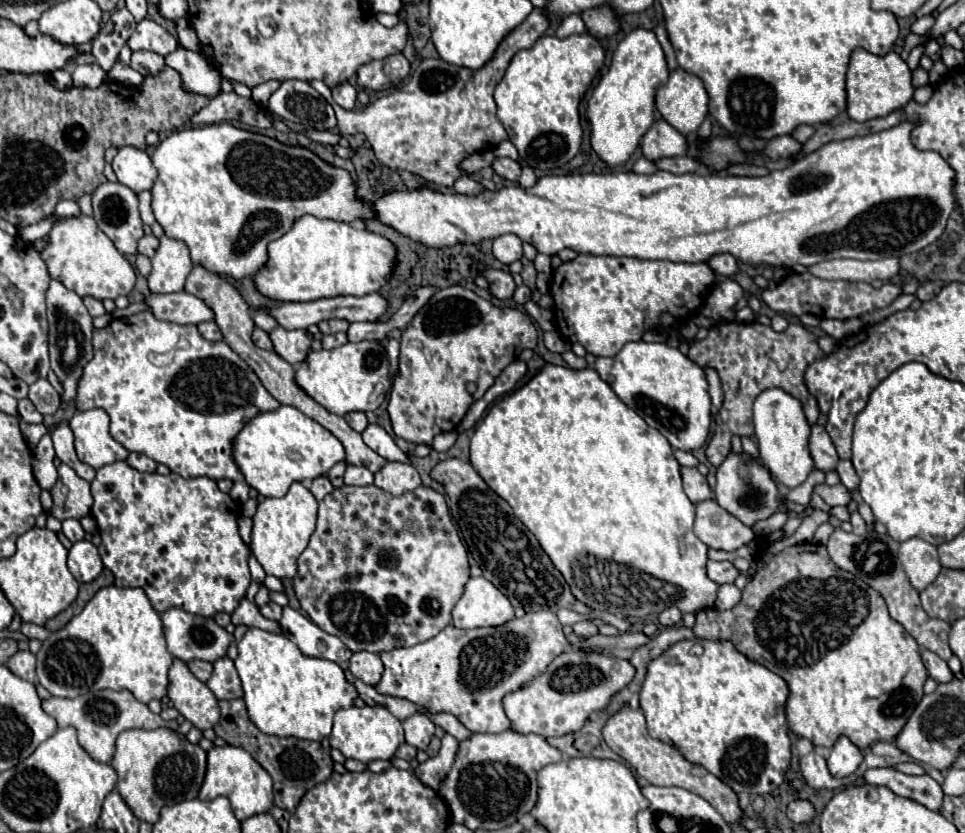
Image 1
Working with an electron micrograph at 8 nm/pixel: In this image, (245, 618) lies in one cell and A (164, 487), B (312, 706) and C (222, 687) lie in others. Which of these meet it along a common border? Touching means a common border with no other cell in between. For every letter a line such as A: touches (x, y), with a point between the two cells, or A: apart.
A: touches (239, 605)
B: touches (265, 630)
C: apart

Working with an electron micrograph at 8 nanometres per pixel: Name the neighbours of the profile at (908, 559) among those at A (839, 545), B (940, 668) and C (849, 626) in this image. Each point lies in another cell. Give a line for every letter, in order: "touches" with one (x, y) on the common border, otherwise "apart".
A: touches (904, 570)
B: apart
C: apart

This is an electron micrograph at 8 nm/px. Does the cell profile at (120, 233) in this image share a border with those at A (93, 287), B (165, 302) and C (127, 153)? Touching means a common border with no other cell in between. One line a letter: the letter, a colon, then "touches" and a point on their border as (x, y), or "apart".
A: touches (108, 237)
B: apart
C: touches (128, 187)

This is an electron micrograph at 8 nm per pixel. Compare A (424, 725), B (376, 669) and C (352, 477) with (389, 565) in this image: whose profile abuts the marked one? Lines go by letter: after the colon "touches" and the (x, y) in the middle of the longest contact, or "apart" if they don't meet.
A: apart
B: touches (366, 650)
C: touches (359, 486)

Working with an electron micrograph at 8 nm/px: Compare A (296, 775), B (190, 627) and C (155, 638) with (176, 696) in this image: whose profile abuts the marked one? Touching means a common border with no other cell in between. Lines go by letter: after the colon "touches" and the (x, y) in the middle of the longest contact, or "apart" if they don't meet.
A: touches (219, 713)
B: touches (180, 659)
C: touches (167, 677)

